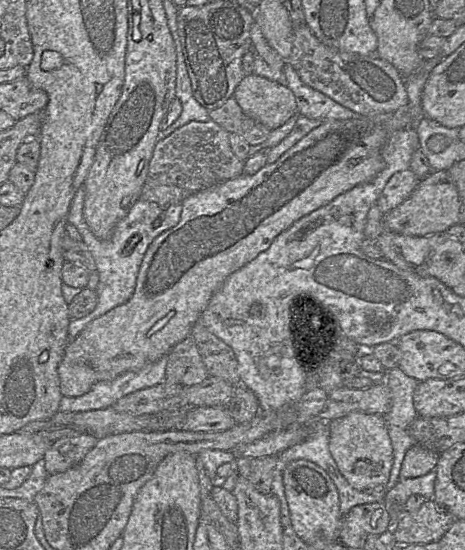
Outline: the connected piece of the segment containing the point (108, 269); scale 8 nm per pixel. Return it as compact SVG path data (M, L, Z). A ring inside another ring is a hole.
M82 184L70 203L67 221L77 228L82 236L82 241L87 245L95 260L96 271L99 275L99 283L96 288L98 303L88 315L70 321L69 342L74 340L91 321L126 303L132 297L139 269L149 245L161 233L175 227L179 223L182 213L182 203L162 209L154 202L139 198L132 205L128 214L116 224L110 237L99 239L94 236L85 222L83 216L84 198L85 189Z

